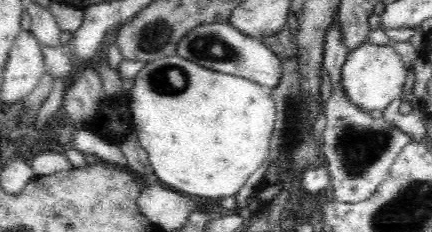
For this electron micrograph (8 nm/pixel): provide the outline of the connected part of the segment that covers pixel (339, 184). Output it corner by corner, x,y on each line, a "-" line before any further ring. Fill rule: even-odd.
333,20
333,24
329,26
329,30
326,33
326,41
324,42
324,62
323,66
330,75
331,84
333,85
332,96
329,102
326,103
324,112
326,112
326,126
320,136
320,150
325,167
330,174
330,182
333,188
332,200
339,202
355,203
361,200
367,200
369,196
373,195
373,192
384,178
388,174
395,158
399,156
399,152
403,150
403,147
407,146
414,138
401,129
391,127
384,120
383,116
377,118
371,117
371,114
366,110
361,110
358,106
351,104
351,99
345,95
345,89
342,84
341,69
345,64
347,57
349,56
349,48
343,43
343,37
341,37
341,28
339,27
338,20

